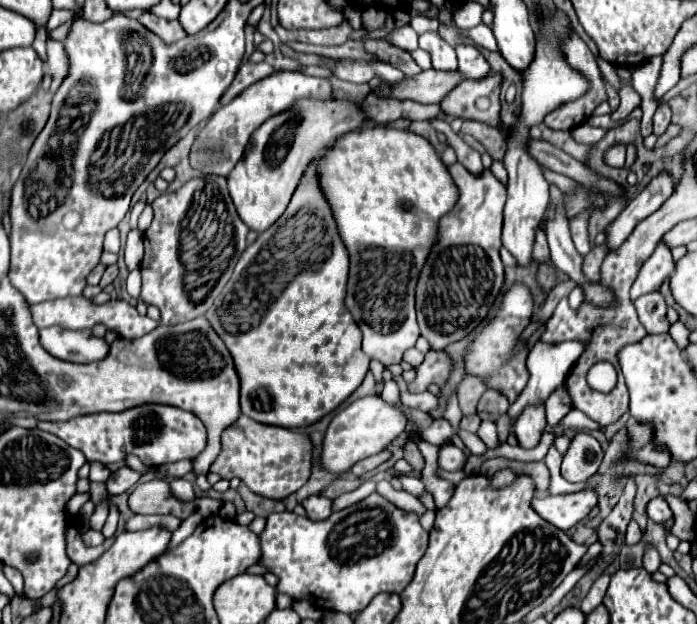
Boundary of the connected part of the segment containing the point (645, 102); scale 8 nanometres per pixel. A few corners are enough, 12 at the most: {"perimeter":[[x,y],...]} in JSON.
{"perimeter":[[662,57],[634,69],[632,87],[641,97],[643,138],[653,133],[654,85]]}

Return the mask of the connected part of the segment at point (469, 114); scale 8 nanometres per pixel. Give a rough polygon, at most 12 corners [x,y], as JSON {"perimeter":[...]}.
{"perimeter":[[500,73],[464,79],[448,115],[500,125]]}

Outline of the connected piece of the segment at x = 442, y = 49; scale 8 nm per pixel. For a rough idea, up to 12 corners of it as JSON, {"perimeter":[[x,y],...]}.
{"perimeter":[[422,33],[420,47],[440,71],[458,67],[454,47],[438,33]]}

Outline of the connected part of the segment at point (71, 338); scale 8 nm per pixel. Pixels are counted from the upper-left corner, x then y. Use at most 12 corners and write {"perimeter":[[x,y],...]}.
{"perimeter":[[40,329],[42,347],[64,361],[104,359],[92,331]]}

